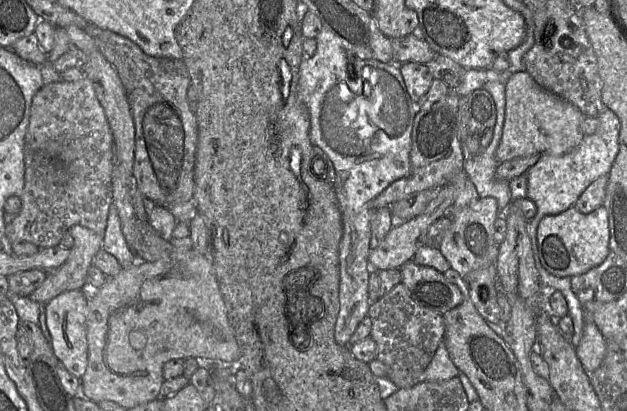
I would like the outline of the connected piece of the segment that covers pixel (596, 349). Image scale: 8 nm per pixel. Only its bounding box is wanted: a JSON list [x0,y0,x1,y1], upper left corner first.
[576,321,608,373]

